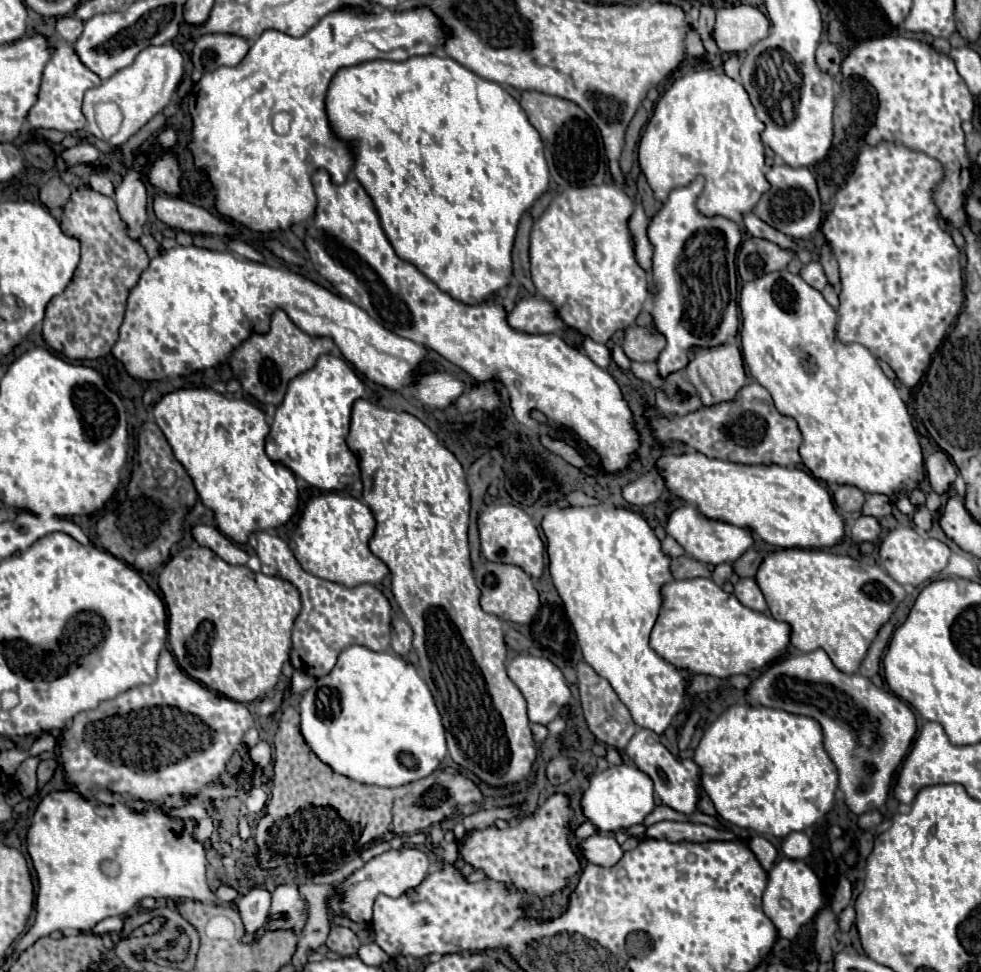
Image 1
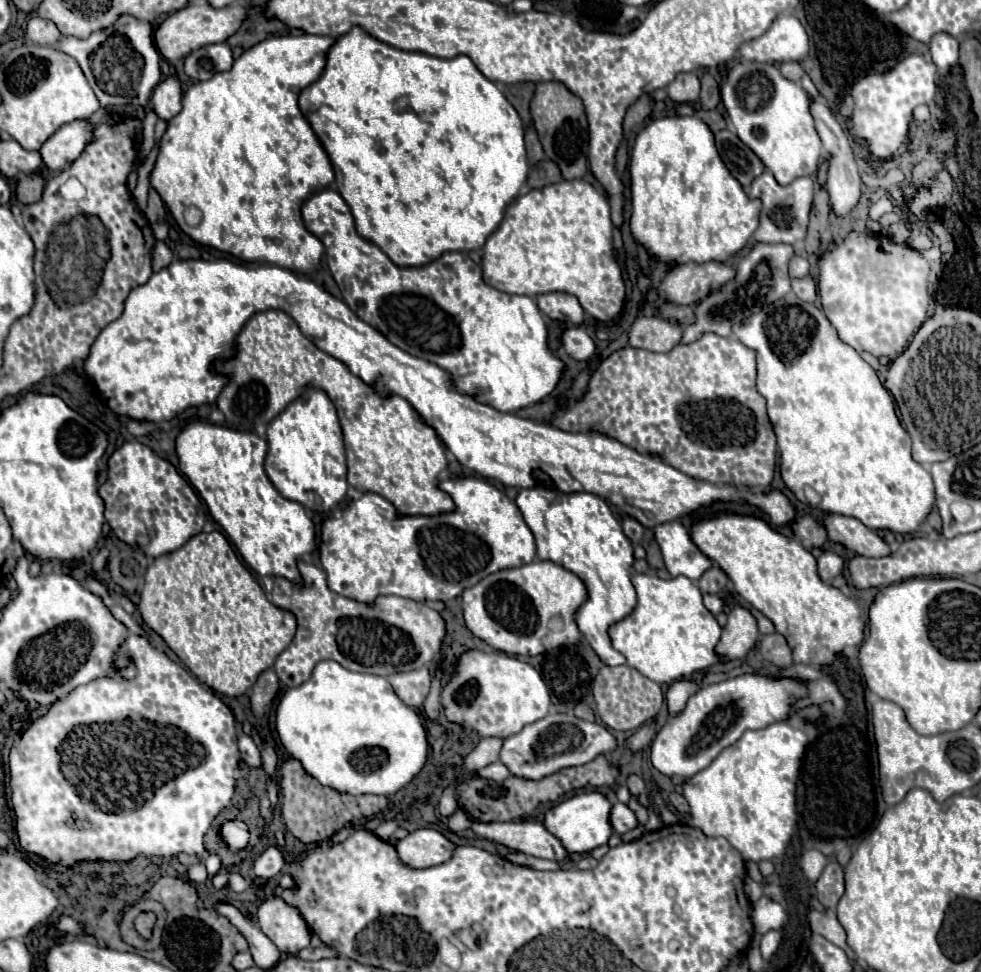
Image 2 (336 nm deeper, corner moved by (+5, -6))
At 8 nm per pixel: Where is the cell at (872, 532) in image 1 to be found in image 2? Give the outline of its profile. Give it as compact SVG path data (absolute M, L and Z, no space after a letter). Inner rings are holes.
M822 552L822 556L818 558L818 576L824 582L830 582L834 576L842 574L842 568L844 560L834 552Z

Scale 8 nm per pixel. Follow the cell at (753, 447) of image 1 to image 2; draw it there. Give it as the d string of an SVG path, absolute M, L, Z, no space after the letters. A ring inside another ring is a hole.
M706 332L692 344L676 344L664 354L626 346L610 354L596 368L582 402L562 416L554 416L550 424L566 432L596 430L604 436L612 436L636 452L660 456L666 464L672 464L688 476L696 476L696 480L766 488L776 470L776 436L766 414L766 400L756 390L754 358L756 352L738 340L716 336L714 332Z

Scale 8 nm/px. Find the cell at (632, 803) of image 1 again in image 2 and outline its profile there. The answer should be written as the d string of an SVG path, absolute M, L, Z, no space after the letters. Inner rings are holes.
M584 792L550 808L544 816L544 826L564 844L566 852L582 854L592 852L594 848L606 844L606 840L612 836L608 814L610 814L610 802L600 792Z

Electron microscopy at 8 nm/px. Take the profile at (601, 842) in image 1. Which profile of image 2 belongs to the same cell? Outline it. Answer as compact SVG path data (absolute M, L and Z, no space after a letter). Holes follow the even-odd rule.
M472 822L476 836L504 844L506 848L546 858L554 862L564 862L568 852L556 836L552 836L540 822Z

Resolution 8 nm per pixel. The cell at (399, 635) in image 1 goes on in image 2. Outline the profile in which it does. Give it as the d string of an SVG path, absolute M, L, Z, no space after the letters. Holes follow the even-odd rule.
M420 668L420 670L412 670L412 672L392 674L392 676L388 676L388 682L392 684L396 696L400 696L400 700L404 700L404 704L408 704L410 708L420 708L430 692L432 676L430 676L428 668Z

